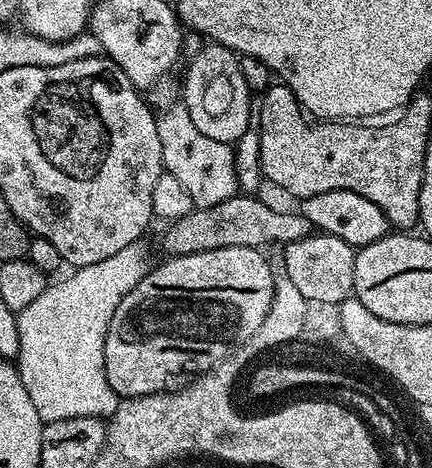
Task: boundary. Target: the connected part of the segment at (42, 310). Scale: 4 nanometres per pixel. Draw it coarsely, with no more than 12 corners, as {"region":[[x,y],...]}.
{"region":[[143,242],[48,283],[17,313],[44,424],[109,418],[105,334],[153,267]]}

